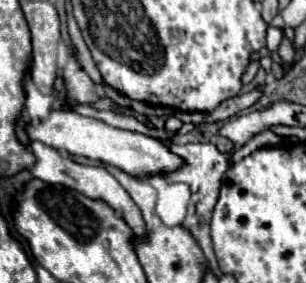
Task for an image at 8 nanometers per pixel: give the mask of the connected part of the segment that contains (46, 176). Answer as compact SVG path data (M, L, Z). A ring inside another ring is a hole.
M32 142L30 148L32 148L34 156L36 156L36 164L30 168L34 178L40 178L40 180L44 180L48 184L62 184L62 186L72 188L72 190L76 190L76 192L92 198L92 200L102 200L112 210L122 214L122 220L134 230L136 236L144 236L144 220L140 216L140 210L136 208L136 204L132 204L132 198L128 196L128 192L118 184L118 180L106 168L78 164L72 158L62 158L52 146L48 146L44 142Z

